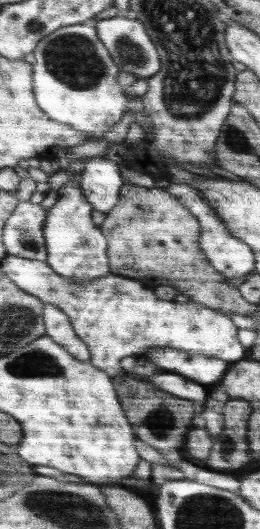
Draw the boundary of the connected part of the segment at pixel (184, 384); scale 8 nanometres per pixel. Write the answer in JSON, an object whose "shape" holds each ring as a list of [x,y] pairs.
{"shape":[[[164,372],[152,376],[150,379],[154,383],[154,387],[158,387],[161,391],[168,391],[171,395],[181,399],[188,399],[192,403],[202,403],[206,400],[206,393],[209,389],[204,389],[204,385],[194,383],[190,378],[173,372]]]}

